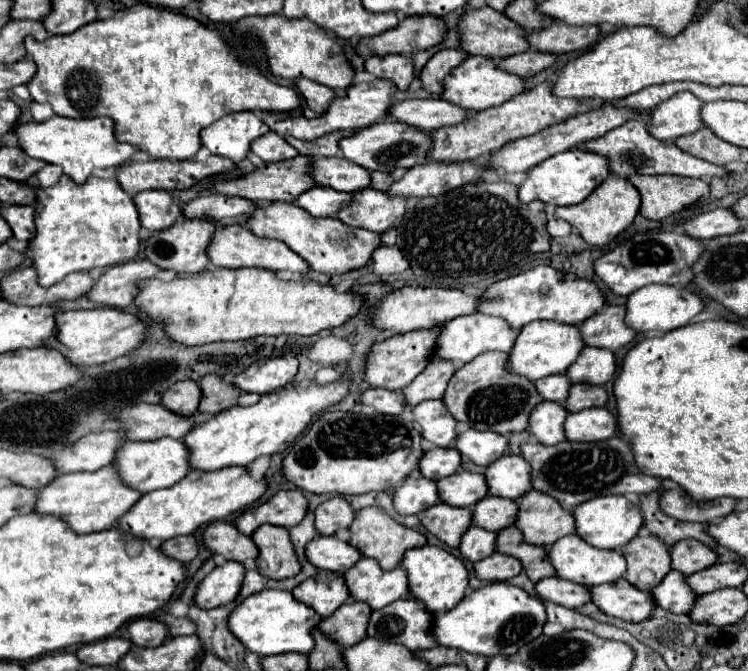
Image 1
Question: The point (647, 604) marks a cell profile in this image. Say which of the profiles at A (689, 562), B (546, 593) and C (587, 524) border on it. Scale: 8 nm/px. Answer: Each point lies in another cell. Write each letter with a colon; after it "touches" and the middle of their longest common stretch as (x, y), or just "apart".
A: apart
B: touches (590, 593)
C: apart

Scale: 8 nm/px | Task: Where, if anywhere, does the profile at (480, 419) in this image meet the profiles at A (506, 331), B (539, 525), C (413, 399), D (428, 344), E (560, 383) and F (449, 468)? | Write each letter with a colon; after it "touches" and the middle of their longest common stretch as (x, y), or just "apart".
A: touches (483, 353)
B: apart
C: touches (448, 382)
D: apart
E: touches (538, 392)
F: apart

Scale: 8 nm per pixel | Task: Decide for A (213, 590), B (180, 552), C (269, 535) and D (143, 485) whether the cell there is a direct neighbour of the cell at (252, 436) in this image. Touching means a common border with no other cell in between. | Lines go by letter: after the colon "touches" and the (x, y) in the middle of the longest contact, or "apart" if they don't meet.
A: apart
B: apart
C: apart
D: touches (189, 452)

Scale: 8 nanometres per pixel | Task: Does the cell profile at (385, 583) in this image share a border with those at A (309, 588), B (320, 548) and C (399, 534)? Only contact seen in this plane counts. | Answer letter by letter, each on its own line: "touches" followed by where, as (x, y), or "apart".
A: touches (347, 586)
B: touches (352, 566)
C: touches (380, 565)

